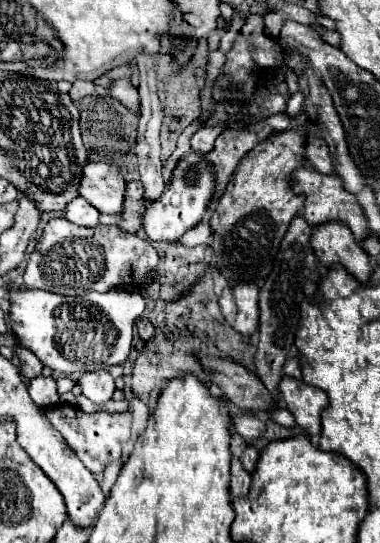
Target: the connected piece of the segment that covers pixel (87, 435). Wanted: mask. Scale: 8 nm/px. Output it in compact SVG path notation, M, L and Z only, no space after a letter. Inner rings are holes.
M58 405L58 407L50 407L50 423L58 431L62 431L62 435L66 437L70 449L78 455L78 459L94 475L100 475L110 463L118 461L122 457L124 441L128 441L132 437L132 431L130 431L132 409L128 409L124 413L92 413L92 415L86 415L84 411L76 409L76 407ZM82 419L86 419L86 423Z

